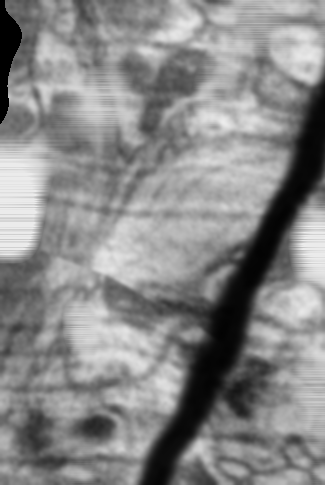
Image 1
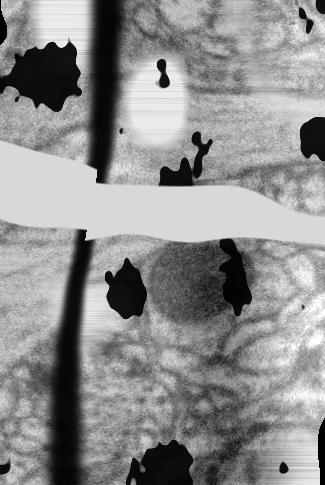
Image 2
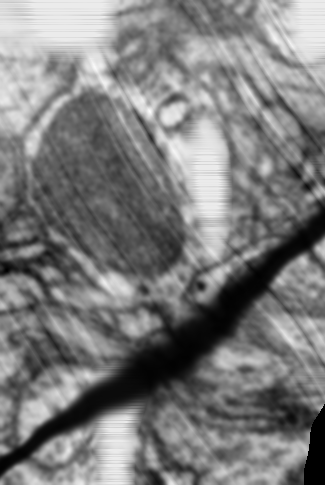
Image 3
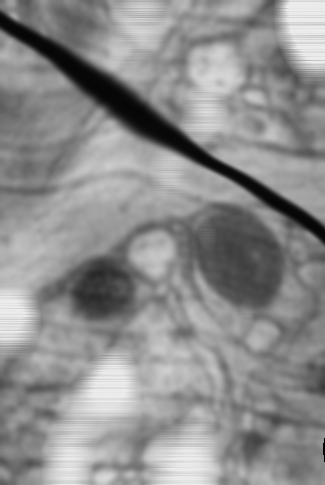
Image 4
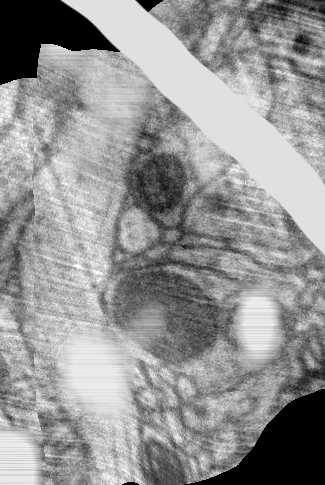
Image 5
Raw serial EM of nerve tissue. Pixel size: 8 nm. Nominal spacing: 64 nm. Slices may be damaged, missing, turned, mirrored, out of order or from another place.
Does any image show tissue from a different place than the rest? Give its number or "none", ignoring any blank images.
3

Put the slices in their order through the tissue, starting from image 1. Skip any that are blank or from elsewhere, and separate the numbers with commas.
1, 5, 4, 2

